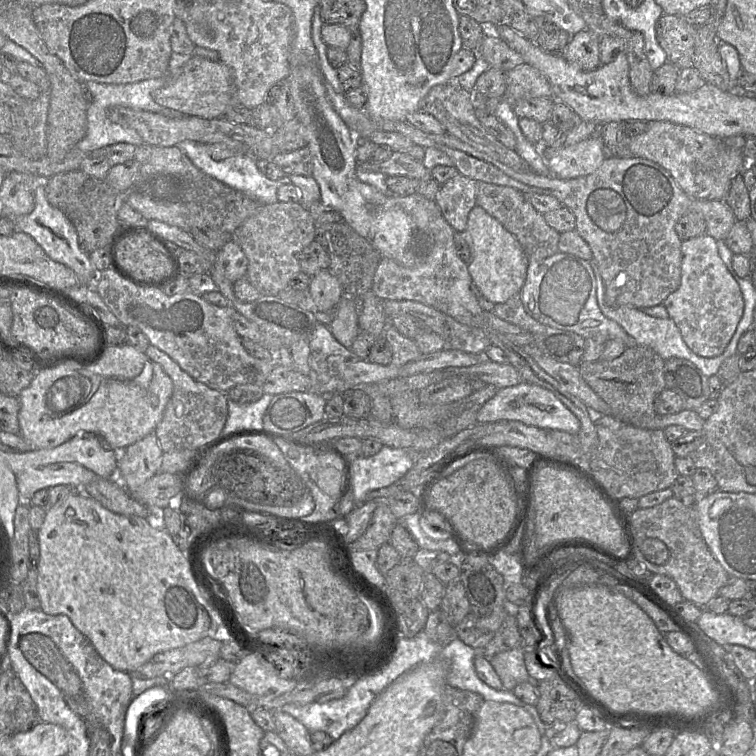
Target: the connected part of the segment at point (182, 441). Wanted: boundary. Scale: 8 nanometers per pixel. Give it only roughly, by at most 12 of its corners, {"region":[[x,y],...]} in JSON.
{"region":[[152,344],[173,382],[155,430],[165,453],[223,434],[227,393],[195,380]]}

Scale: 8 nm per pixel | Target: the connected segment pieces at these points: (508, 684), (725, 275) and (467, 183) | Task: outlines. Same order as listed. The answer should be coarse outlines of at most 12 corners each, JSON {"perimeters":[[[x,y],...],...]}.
{"perimeters":[[[523,647],[489,658],[507,691],[530,680]],[[710,235],[681,241],[663,305],[693,353],[719,356],[743,314]],[[460,173],[435,202],[455,232],[465,233],[478,181]]]}

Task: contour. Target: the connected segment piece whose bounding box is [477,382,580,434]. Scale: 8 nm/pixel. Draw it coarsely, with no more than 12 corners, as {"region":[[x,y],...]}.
{"region":[[527,382],[499,389],[477,424],[510,420],[578,434],[576,416]]}

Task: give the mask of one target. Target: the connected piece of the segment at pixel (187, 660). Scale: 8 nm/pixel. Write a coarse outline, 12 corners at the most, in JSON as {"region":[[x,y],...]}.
{"region":[[209,636],[153,656],[132,672],[133,697],[167,686],[188,666],[207,666],[222,642]]}

